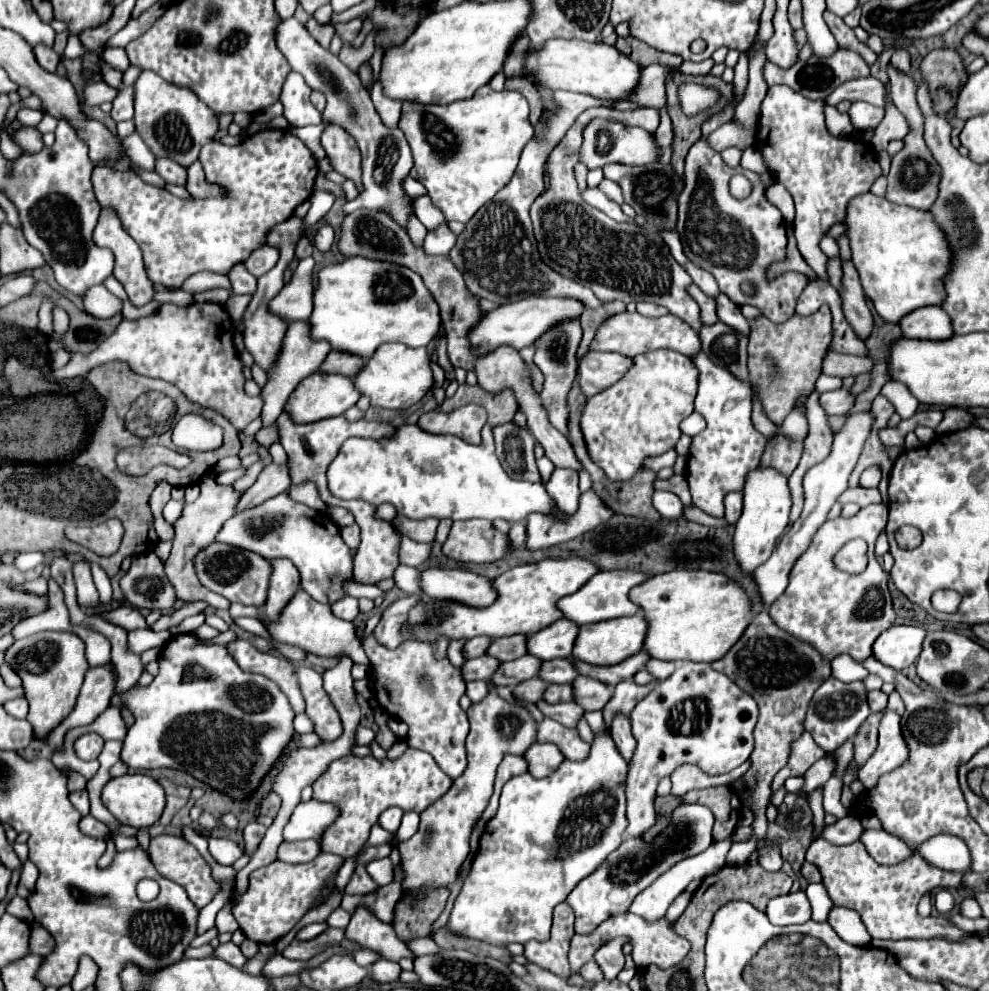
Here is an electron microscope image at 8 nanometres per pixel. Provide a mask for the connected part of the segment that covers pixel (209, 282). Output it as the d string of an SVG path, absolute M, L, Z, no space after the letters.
M196 273L188 279L188 283L182 285L184 291L188 293L198 293L198 291L206 291L206 289L216 289L216 287L222 287L222 289L228 289L230 291L230 279L226 275L216 275L216 273Z

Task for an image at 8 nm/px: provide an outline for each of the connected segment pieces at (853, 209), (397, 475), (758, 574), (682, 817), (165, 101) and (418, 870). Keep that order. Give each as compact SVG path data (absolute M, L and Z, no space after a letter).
M866 193L850 203L846 225L852 263L860 273L864 293L872 299L882 319L898 323L914 309L942 305L946 299L944 279L952 269L950 261L954 251L930 211L894 205L882 197Z
M485 424L481 431L482 443L470 445L454 435L432 435L422 431L418 425L402 425L396 431L396 437L372 441L372 439L348 439L336 459L330 463L328 479L330 479L330 491L336 497L342 499L366 499L374 505L380 505L384 501L394 503L398 513L410 517L410 519L452 519L452 521L464 521L464 519L506 519L506 521L524 521L532 513L542 513L554 519L562 519L564 511L556 505L556 501L548 495L546 487L542 483L530 483L530 481L516 481L502 471L502 465L496 457L492 427Z
M856 413L856 415L848 417L844 427L836 433L830 455L806 473L806 477L804 477L804 511L802 511L800 519L796 523L792 523L788 533L776 545L772 557L754 571L754 579L760 587L760 593L762 593L762 599L766 605L774 603L774 599L778 599L784 593L784 589L788 587L788 575L790 575L794 563L798 561L798 555L802 555L810 547L814 533L826 521L828 511L832 509L832 505L836 503L840 493L844 493L848 489L848 477L850 477L852 469L856 467L856 461L858 461L858 455L862 453L866 435L870 435L870 423L872 423L872 415L868 415L868 413Z
M684 803L676 807L676 811L672 811L670 825L662 831L662 835L656 835L650 843L646 843L644 839L624 841L610 857L606 857L606 863L602 863L594 873L584 877L582 883L578 883L568 895L566 903L570 903L576 913L576 933L594 931L594 927L610 919L610 915L628 911L630 903L634 901L634 895L650 887L650 883L654 883L658 875L668 871L678 861L706 851L714 841L714 822L714 815L708 807L700 807L698 803Z
M144 71L134 83L134 121L136 131L154 155L166 155L188 167L198 159L200 149L212 141L220 129L218 115L188 87L164 81L154 71Z
M490 691L480 703L470 705L468 709L470 735L466 739L468 767L454 779L450 791L432 803L426 811L420 813L420 829L414 837L400 843L400 861L406 867L402 891L408 897L414 897L420 887L448 887L456 881L458 867L470 853L468 839L474 823L480 819L482 811L488 805L492 795L496 767L508 753L526 753L532 743L536 743L538 723L530 711L522 705L514 705L502 699L496 691Z

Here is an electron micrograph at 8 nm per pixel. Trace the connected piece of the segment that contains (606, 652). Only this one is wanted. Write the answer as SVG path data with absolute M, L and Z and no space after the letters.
M638 613L632 617L608 619L608 621L592 623L592 625L582 625L578 639L574 643L572 655L592 665L616 665L616 663L622 663L622 659L628 659L630 655L642 651L646 631L648 631L648 621L644 619L644 613Z

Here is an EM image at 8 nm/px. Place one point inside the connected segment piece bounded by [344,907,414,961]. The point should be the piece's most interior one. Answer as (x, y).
(364, 929)

